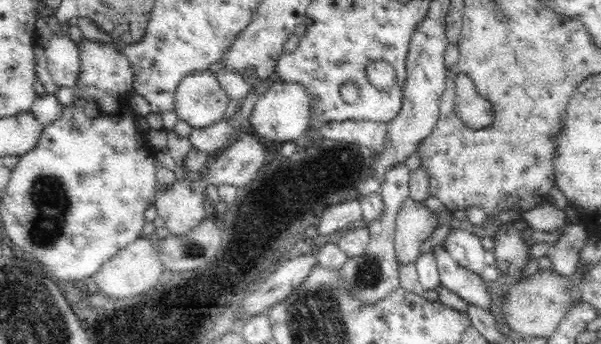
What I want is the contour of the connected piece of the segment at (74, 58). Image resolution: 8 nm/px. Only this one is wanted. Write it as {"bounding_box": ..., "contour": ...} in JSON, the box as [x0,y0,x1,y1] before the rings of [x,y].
{"bounding_box":[44,35,81,87],"contour":[[[53,35],[44,49],[53,83],[58,87],[76,87],[81,68],[78,45],[68,35]]]}

